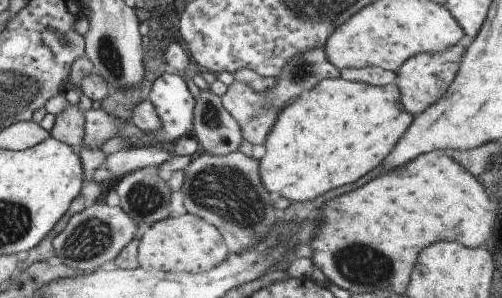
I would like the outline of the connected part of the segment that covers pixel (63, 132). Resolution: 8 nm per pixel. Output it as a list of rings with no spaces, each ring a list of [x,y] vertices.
[[[69,105],[67,111],[55,117],[55,127],[51,133],[53,133],[53,139],[59,139],[71,145],[77,151],[87,137],[87,115],[83,115],[81,109]]]

